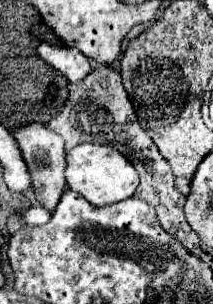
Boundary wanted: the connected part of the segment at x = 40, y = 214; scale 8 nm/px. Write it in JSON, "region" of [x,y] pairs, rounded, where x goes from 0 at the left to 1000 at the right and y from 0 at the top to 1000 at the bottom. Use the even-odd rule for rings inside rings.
{"region":[[[150,678],[150,684],[113,691],[103,711],[113,711],[122,737],[141,737],[141,743],[160,743],[160,737],[169,737],[169,743],[178,743],[178,737],[216,737],[216,730],[235,724],[235,697],[225,697],[207,678]]]}

